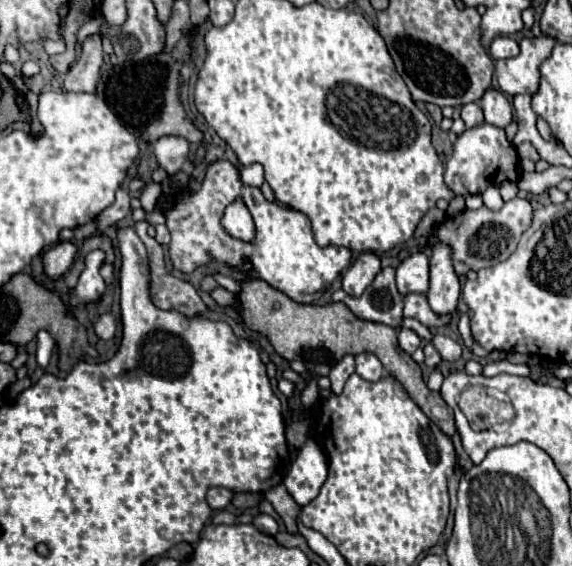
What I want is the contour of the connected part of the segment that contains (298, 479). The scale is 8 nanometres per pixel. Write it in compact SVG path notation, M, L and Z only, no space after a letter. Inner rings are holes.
M308 439L292 463L284 485L292 499L300 505L310 503L328 475L328 459L316 439Z

